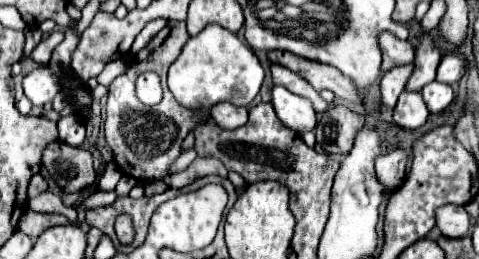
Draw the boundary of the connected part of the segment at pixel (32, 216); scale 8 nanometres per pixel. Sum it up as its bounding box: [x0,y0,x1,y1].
[18,210,68,240]

